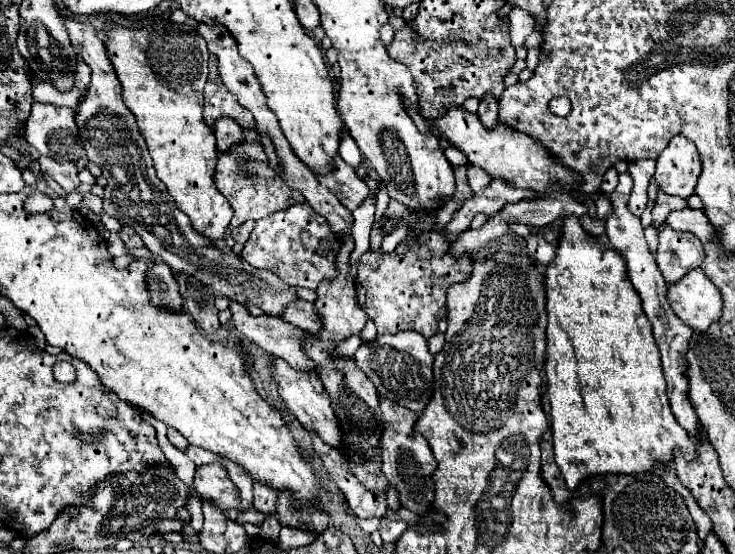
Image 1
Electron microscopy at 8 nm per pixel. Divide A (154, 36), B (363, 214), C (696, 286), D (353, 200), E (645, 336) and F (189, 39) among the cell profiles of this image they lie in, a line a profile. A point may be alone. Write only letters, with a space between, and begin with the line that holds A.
A F
B
C
D
E

